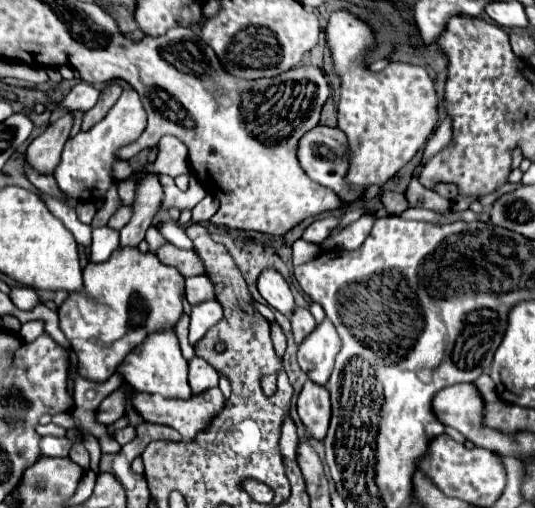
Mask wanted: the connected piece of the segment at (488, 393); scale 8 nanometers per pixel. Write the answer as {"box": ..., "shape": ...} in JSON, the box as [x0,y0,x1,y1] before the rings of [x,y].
{"box":[475,374,499,402],"shape":[[[483,374],[475,384],[479,386],[479,392],[483,394],[483,400],[485,400],[485,402],[497,402],[497,400],[499,400],[497,394],[495,394],[495,384],[493,384],[493,380],[489,378],[489,374]]]}

